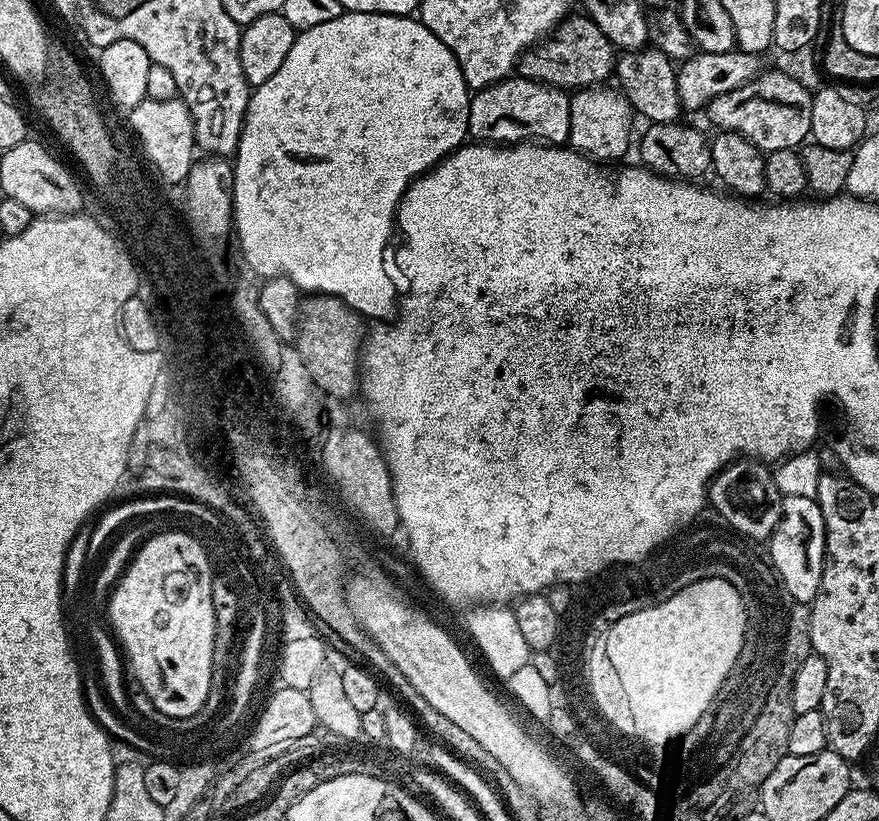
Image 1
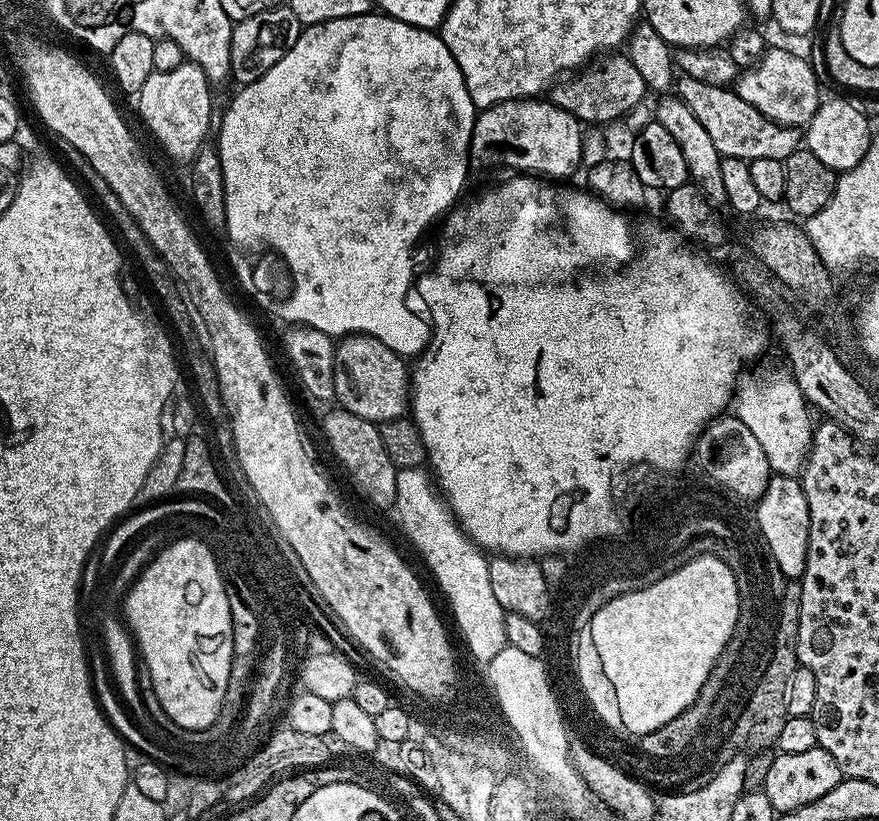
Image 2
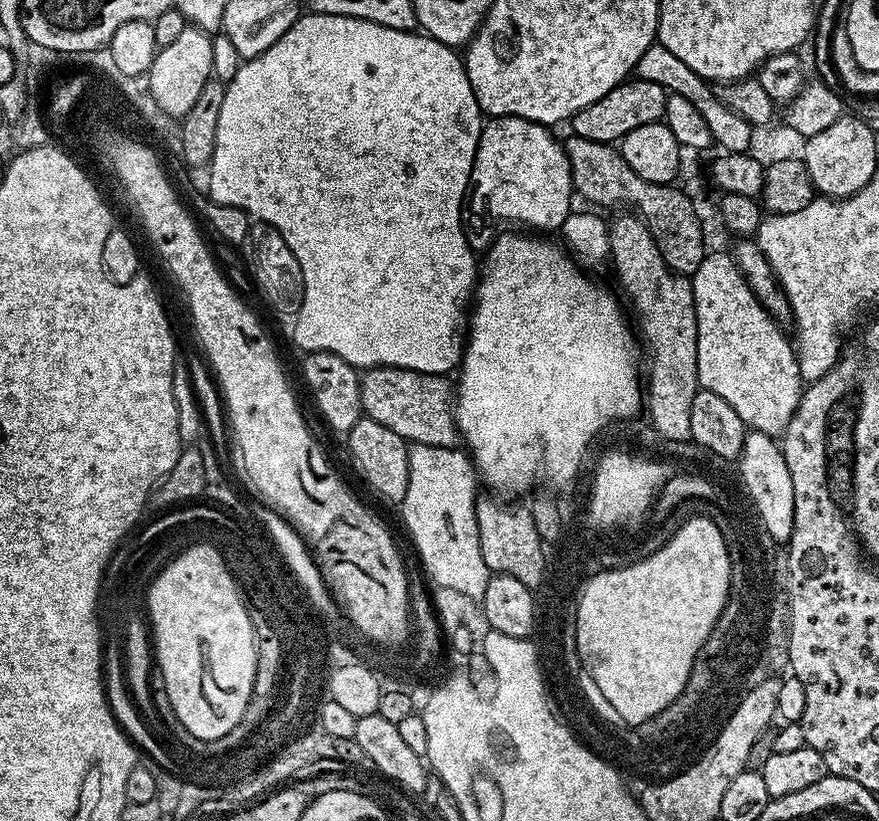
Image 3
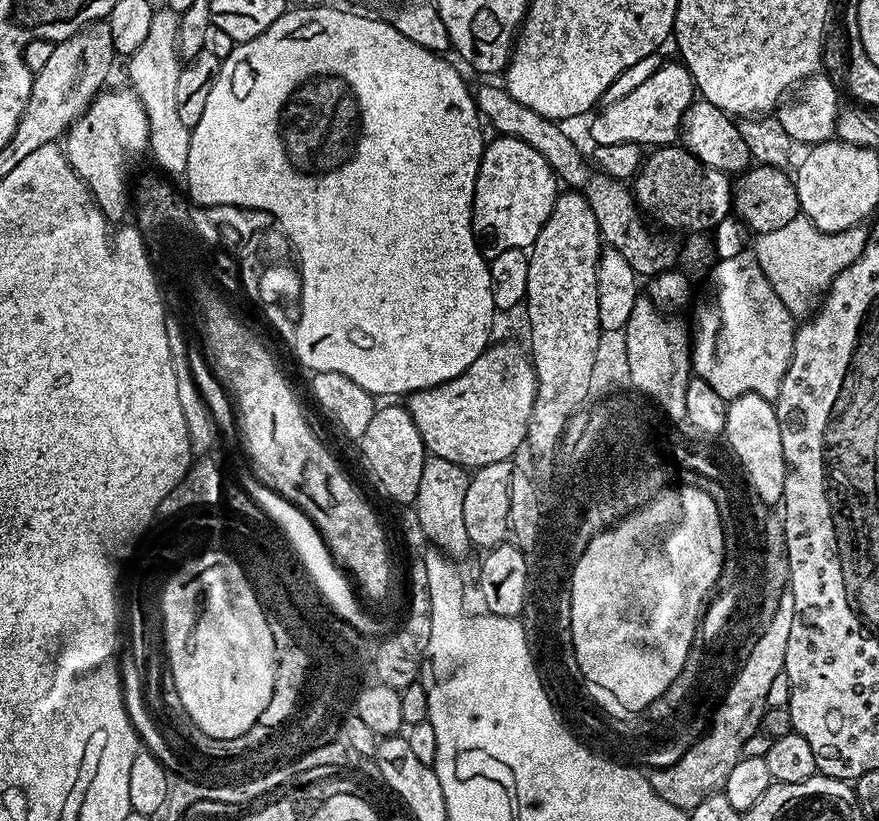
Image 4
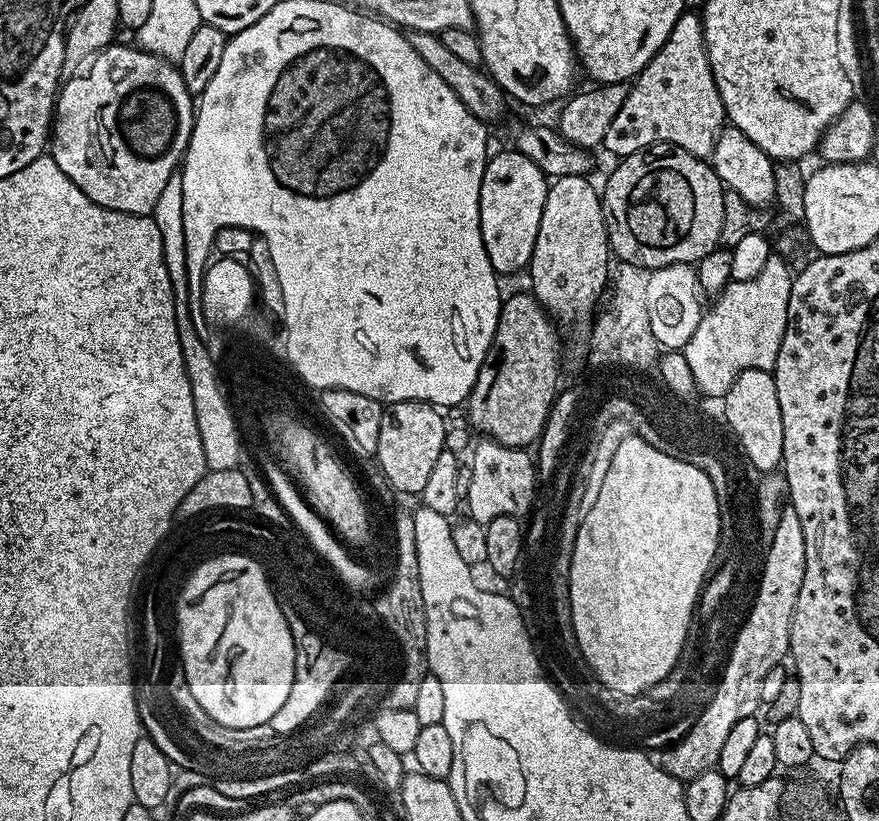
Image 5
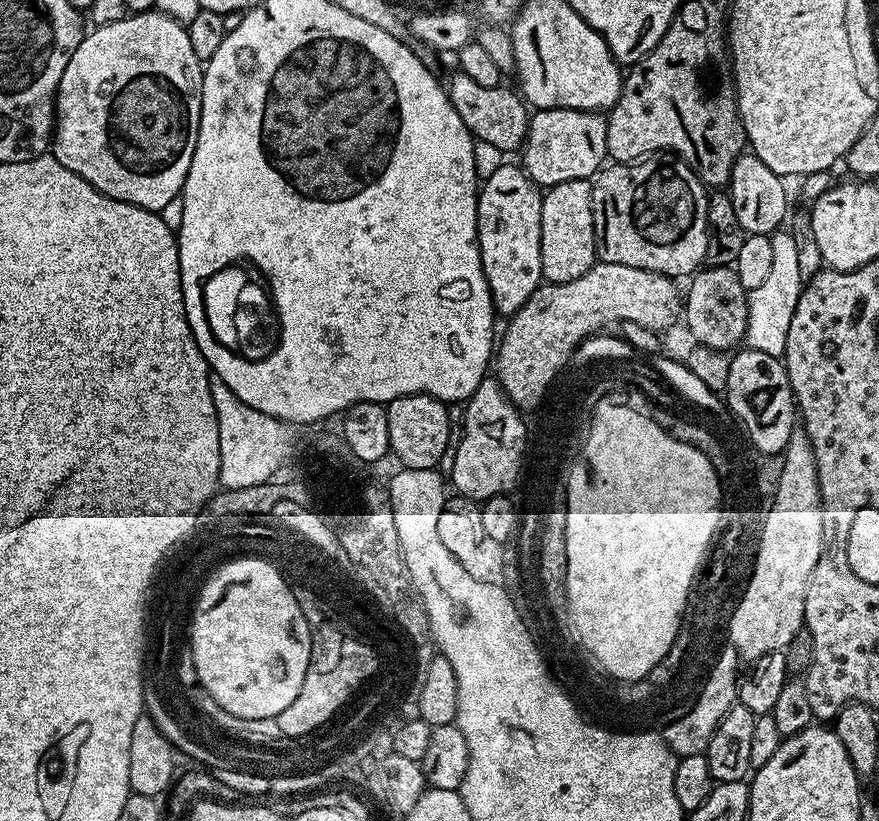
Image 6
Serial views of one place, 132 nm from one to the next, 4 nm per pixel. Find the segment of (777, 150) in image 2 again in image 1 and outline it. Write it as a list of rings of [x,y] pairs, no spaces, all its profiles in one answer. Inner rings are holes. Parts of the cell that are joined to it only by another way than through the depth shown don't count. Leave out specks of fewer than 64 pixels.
[[[764,70],[742,86],[710,101],[706,115],[713,129],[742,134],[765,154],[787,148],[799,149],[809,139],[812,131],[812,97],[810,88],[808,92],[802,81],[784,72]]]

